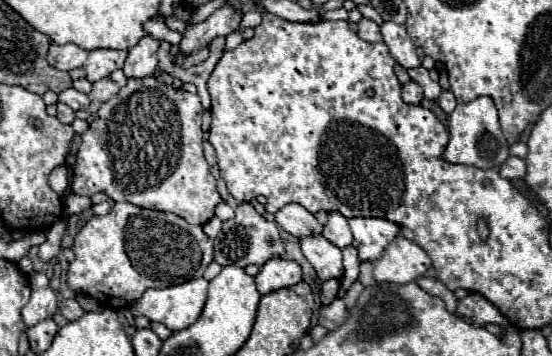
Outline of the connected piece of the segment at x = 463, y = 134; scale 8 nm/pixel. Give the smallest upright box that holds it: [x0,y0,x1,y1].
[443,96,509,168]

